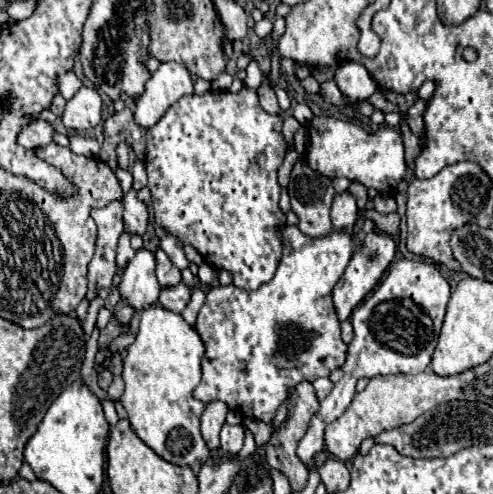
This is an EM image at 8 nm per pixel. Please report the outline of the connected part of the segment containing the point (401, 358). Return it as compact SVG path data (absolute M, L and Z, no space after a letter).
M400 259L390 265L380 285L352 311L354 339L348 345L344 363L344 377L334 385L332 393L320 401L320 411L312 417L306 435L300 439L296 455L310 469L316 453L324 447L324 429L338 419L356 395L356 383L362 377L396 375L396 373L422 373L428 369L438 335L444 323L446 307L450 301L450 285L432 263Z

